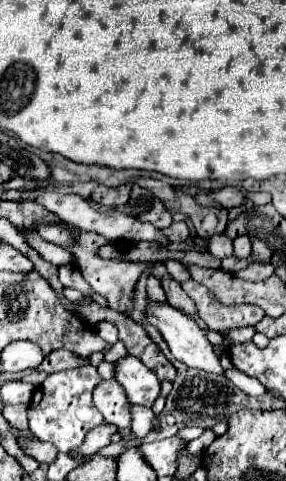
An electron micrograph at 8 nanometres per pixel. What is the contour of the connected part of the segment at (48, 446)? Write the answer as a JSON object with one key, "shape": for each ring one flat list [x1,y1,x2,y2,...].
{"shape":[[19,439,21,441,21,449,25,453,29,453,31,457,35,457,37,461,41,463,46,463,50,465,56,458,57,448,51,443,31,443,31,441,25,441,25,439]]}

